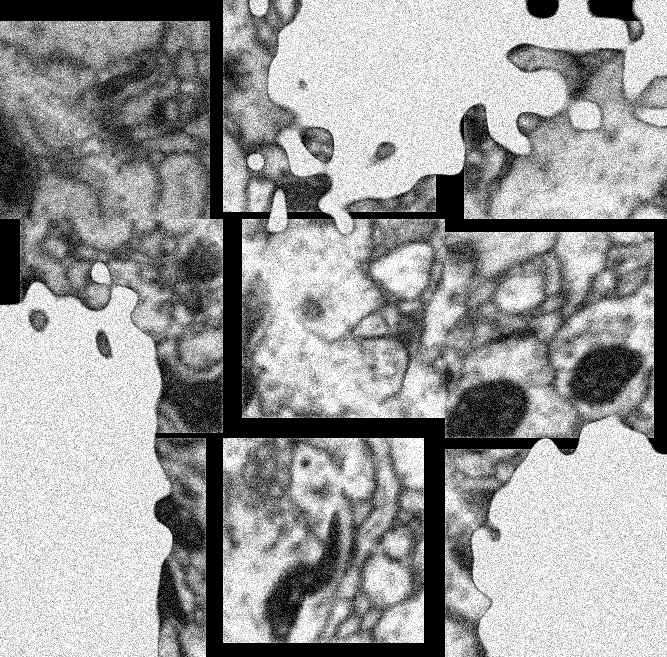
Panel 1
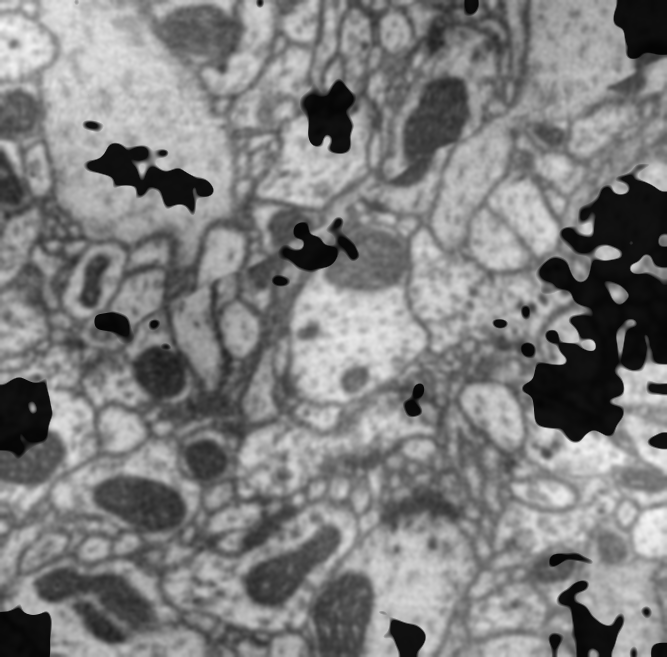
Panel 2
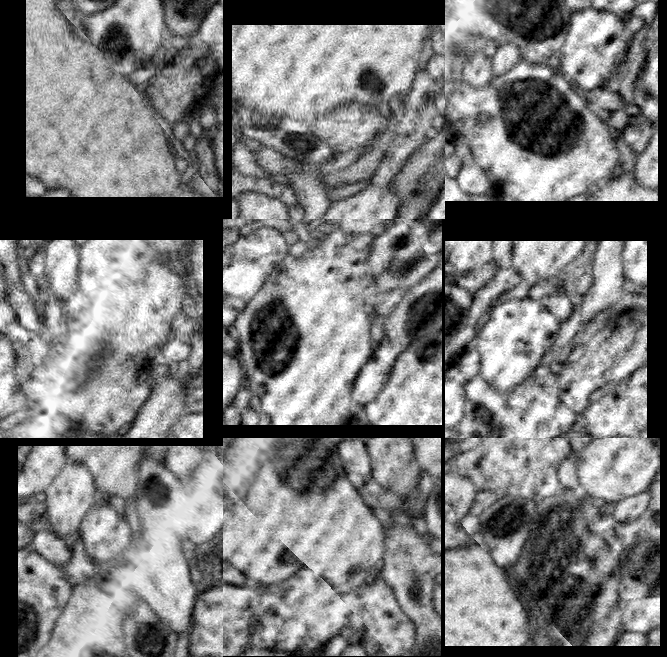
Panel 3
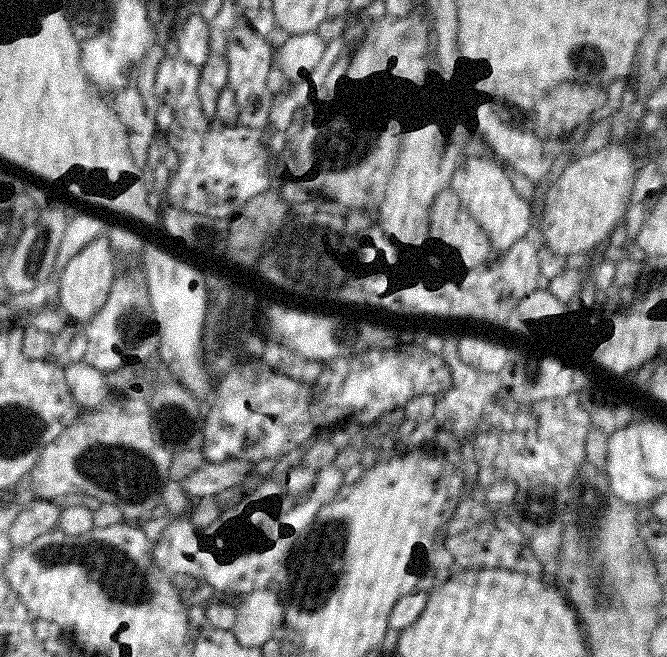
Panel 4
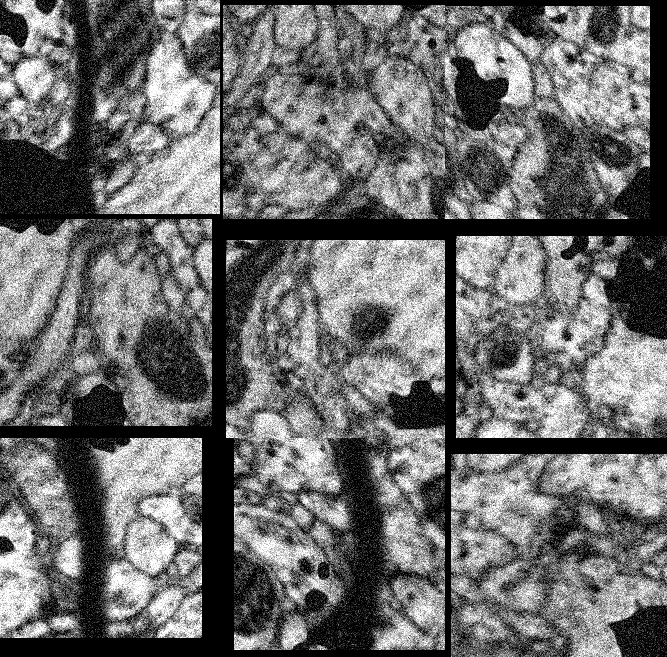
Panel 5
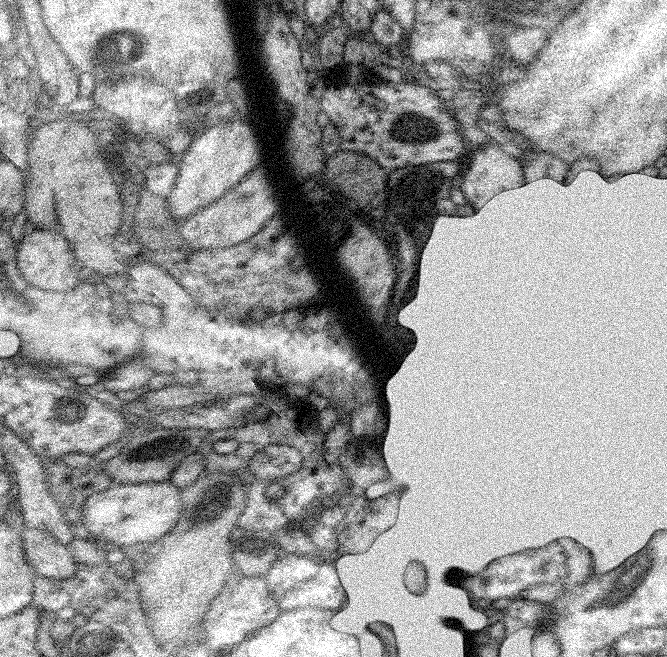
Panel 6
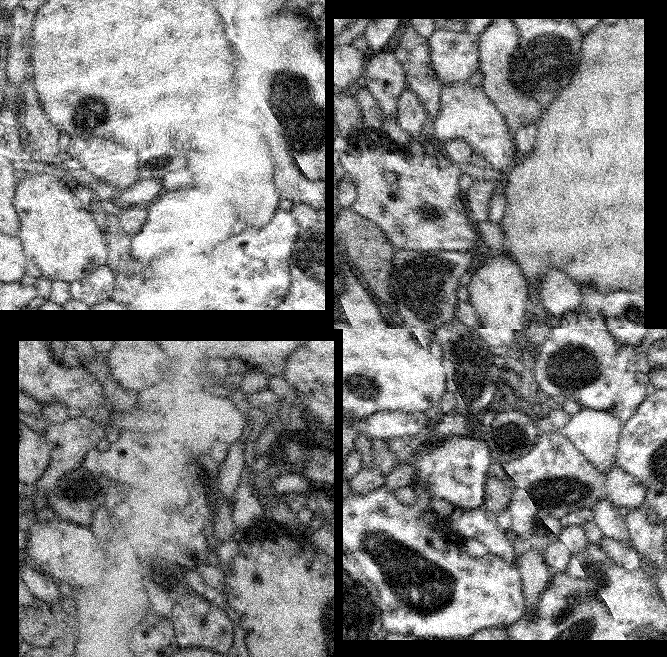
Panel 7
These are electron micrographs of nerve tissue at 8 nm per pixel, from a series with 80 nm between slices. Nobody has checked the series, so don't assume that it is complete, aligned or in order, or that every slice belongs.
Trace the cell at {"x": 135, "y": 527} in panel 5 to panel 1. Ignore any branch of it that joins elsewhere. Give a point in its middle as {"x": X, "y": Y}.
{"x": 586, "y": 247}

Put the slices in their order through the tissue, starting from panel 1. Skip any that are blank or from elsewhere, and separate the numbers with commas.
1, 3, 5, 4, 2, 7, 6

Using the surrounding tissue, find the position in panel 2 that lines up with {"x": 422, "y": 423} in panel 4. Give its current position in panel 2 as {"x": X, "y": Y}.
{"x": 424, "y": 477}

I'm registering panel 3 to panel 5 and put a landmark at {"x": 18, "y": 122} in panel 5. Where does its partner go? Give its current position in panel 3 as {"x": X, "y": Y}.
{"x": 72, "y": 308}

